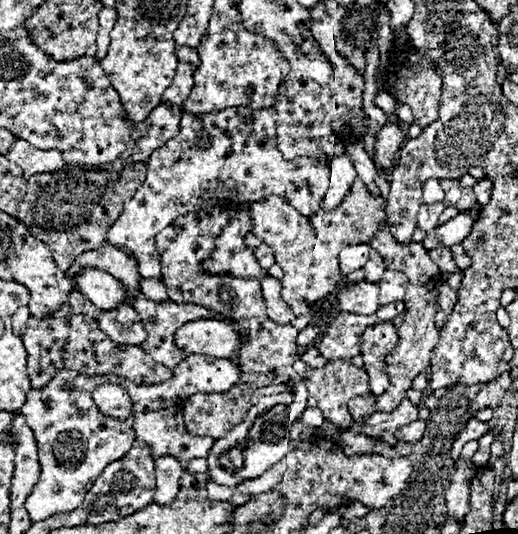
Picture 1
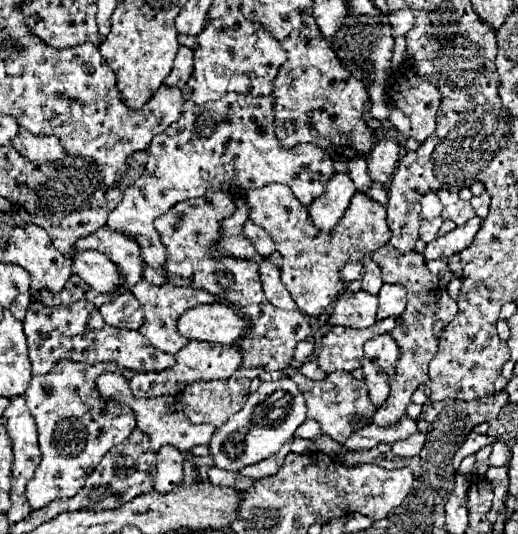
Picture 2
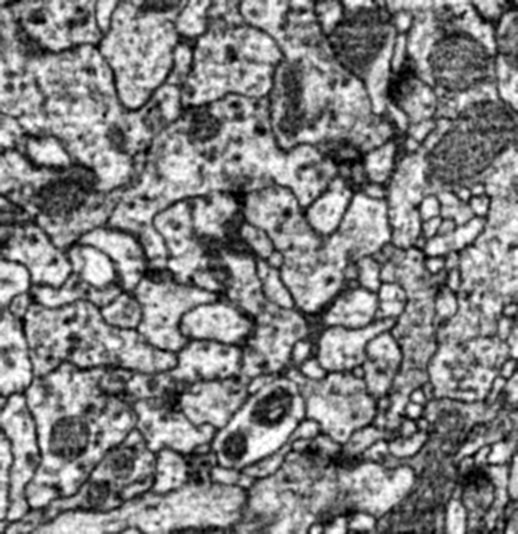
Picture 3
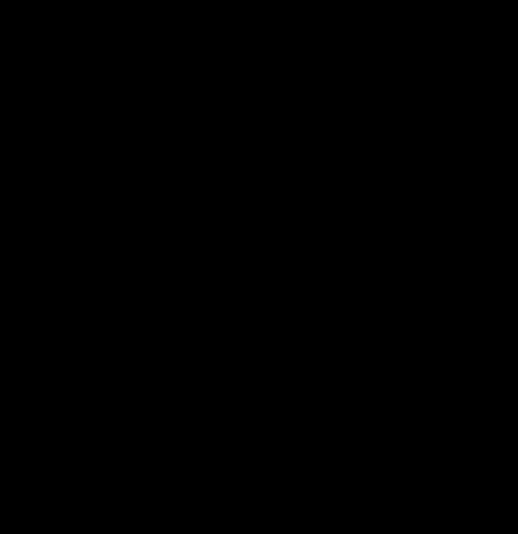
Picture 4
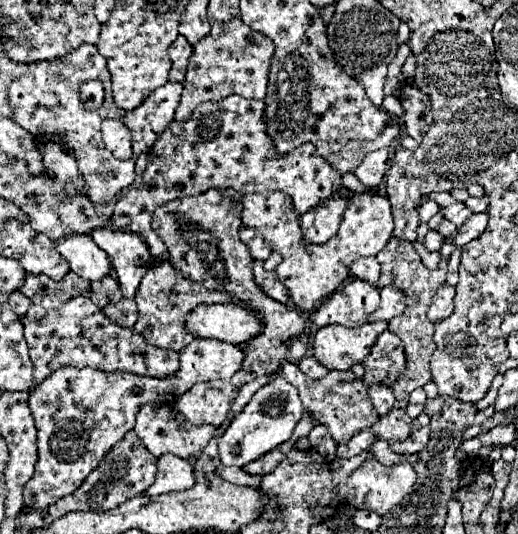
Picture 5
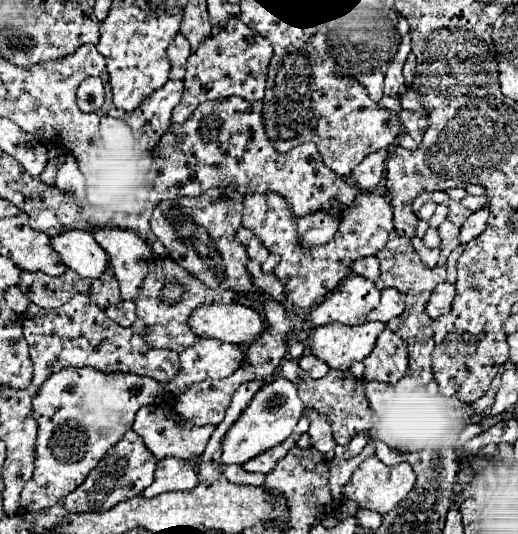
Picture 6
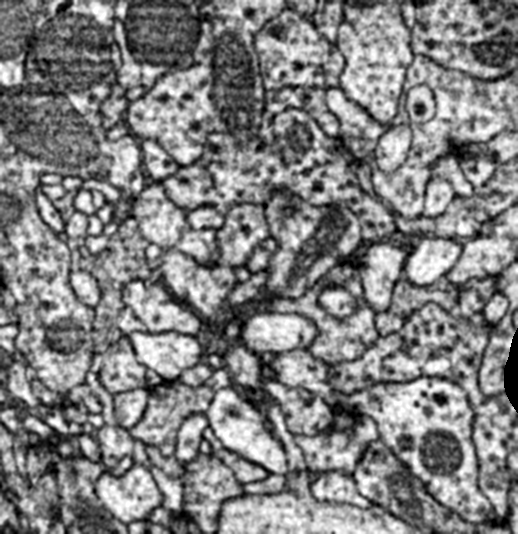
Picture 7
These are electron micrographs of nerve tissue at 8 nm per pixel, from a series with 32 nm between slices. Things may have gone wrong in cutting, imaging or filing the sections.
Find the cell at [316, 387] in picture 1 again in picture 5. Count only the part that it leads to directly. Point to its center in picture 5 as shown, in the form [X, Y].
[334, 401]

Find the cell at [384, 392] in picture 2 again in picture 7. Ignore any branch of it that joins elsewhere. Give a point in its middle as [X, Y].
[119, 372]

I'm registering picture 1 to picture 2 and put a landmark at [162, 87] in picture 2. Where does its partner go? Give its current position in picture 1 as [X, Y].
[161, 100]

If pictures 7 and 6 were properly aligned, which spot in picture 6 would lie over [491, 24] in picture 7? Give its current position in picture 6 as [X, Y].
[18, 14]

